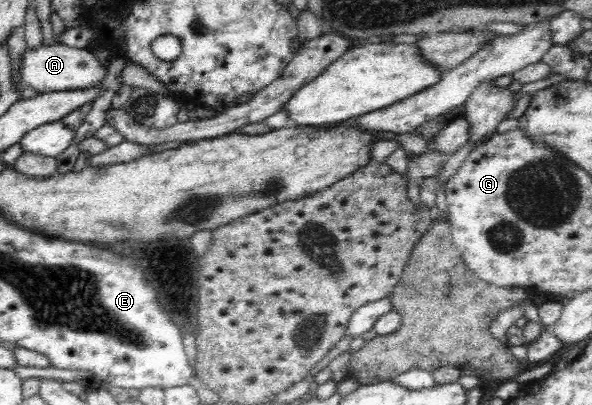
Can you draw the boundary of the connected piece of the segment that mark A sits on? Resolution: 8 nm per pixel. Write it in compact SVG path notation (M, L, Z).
M41 44L37 48L25 48L19 60L19 81L21 86L29 87L37 94L67 90L81 90L97 84L106 77L106 67L101 65L90 48L80 49L55 44Z

